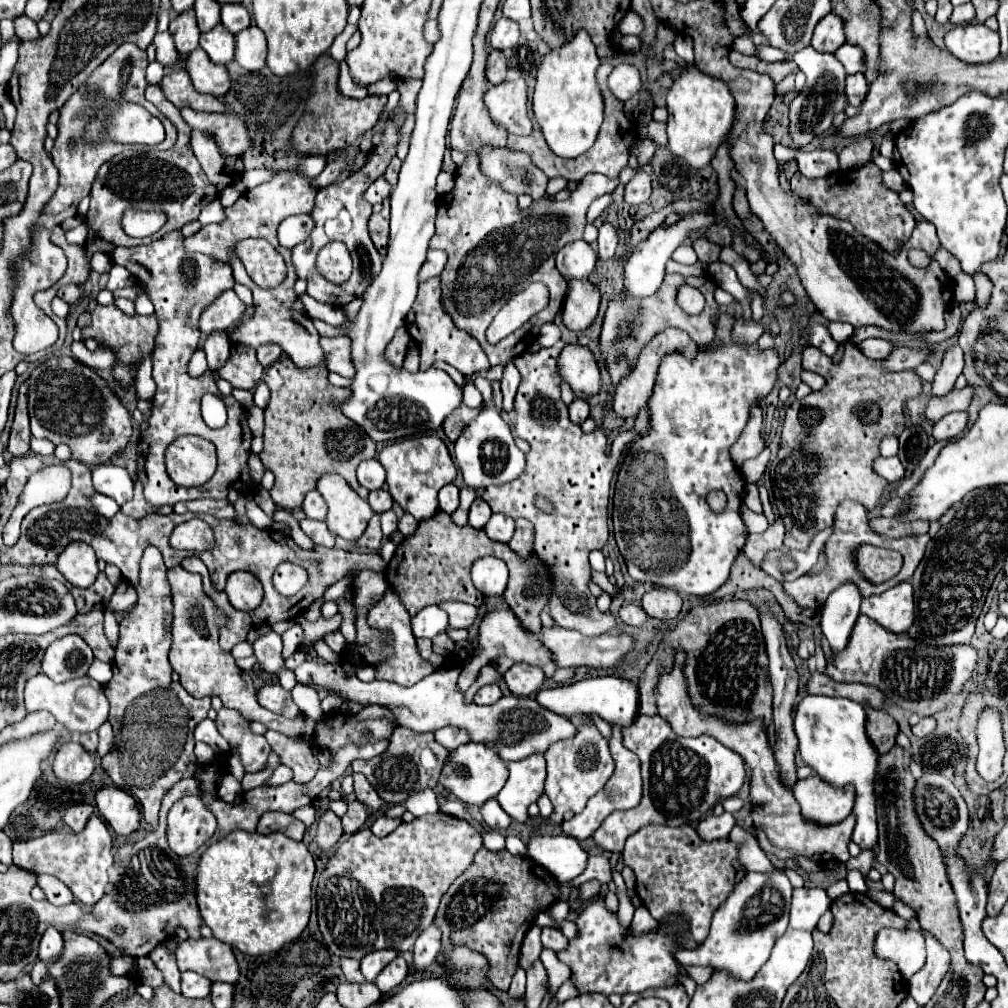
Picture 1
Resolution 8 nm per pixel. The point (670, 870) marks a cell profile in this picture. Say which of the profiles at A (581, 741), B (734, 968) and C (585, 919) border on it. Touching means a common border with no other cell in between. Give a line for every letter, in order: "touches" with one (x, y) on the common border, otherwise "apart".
A: apart
B: touches (721, 904)
C: touches (681, 915)

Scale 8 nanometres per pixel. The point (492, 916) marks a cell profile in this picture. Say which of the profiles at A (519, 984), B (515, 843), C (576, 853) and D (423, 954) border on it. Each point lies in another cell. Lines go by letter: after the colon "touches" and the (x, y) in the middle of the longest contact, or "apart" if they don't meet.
A: touches (512, 977)
B: touches (515, 855)
C: touches (544, 868)
D: touches (440, 939)

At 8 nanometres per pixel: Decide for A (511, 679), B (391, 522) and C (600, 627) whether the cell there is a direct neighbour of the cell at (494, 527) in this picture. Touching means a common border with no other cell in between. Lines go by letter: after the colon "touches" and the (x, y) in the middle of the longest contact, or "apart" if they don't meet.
A: apart
B: apart
C: touches (504, 514)

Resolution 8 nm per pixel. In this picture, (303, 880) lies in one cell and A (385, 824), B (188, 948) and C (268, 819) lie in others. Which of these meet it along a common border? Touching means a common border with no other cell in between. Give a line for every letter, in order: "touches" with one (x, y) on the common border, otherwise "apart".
A: apart
B: touches (224, 942)
C: touches (279, 832)

